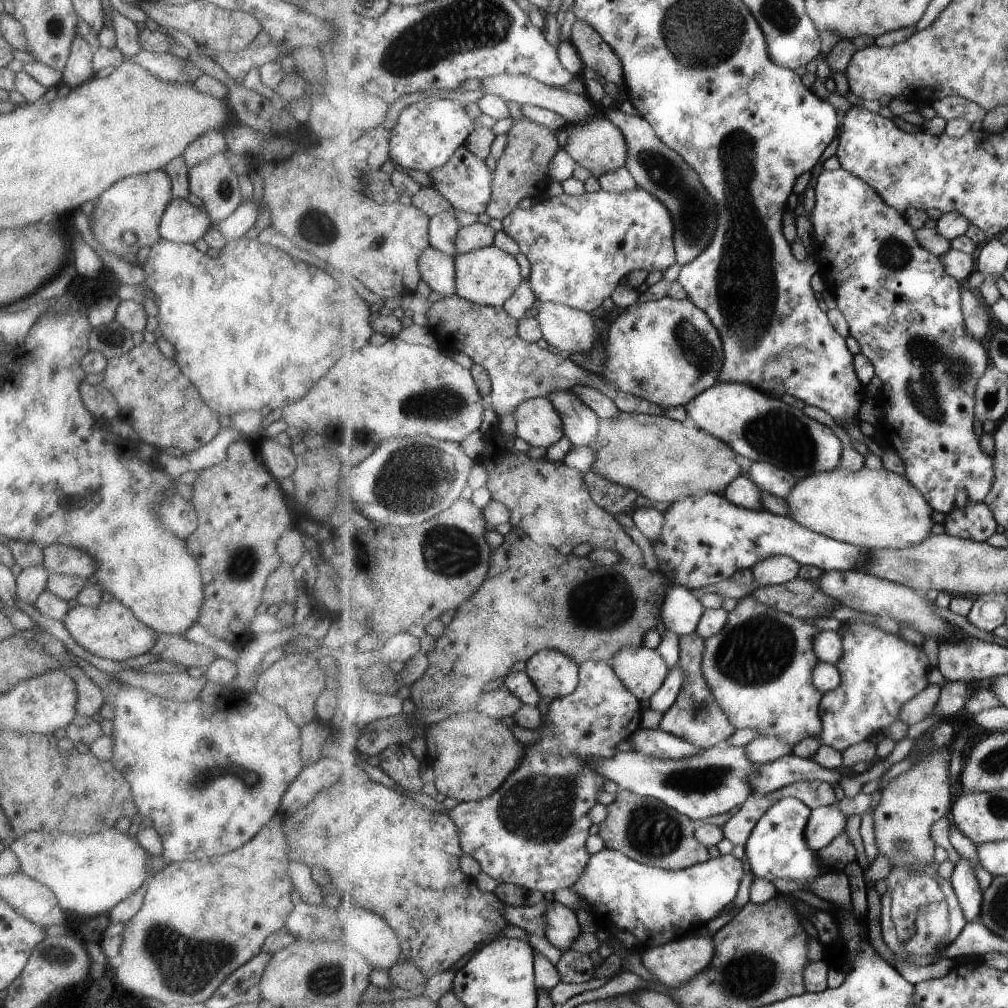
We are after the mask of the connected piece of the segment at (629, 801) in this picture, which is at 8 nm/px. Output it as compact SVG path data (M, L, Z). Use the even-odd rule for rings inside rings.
M618 788L615 796L616 800L607 805L607 820L599 824L599 834L608 848L619 850L646 866L673 871L685 870L711 860L708 847L696 838L696 831L702 826L701 821L680 814L661 800L641 797L631 790Z

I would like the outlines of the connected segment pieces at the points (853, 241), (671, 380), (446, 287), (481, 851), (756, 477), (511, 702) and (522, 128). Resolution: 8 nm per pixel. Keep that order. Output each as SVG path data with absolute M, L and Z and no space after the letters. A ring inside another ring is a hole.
M842 167L836 170L823 169L817 176L813 188L816 193L816 206L811 216L811 222L815 239L811 251L818 263L819 273L829 283L829 290L836 300L837 309L848 322L850 335L861 344L862 354L873 362L877 377L884 384L881 392L876 397L877 404L884 416L880 433L885 437L886 442L898 451L897 454L904 462L905 474L908 480L925 496L925 499L935 511L945 515L943 523L945 532L961 539L987 541L999 530L999 526L997 526L998 520L985 500L989 496L991 488L995 486L997 476L995 475L994 456L991 457L982 450L981 438L977 438L975 432L973 432L973 420L976 418L976 393L979 380L986 374L991 361L984 342L979 342L972 338L970 334L967 334L965 318L963 318L963 310L961 310L961 284L946 272L941 257L932 254L918 242L917 230L910 226L907 218L894 207L886 204L882 196L873 187L868 186L865 180L858 178L857 175Z
M664 297L643 305L633 304L621 314L613 316L606 334L608 362L603 377L618 391L633 397L649 400L667 410L676 406L686 406L697 399L703 391L712 388L718 381L726 358L722 336L709 315L697 307L690 299Z
M428 247L419 258L422 280L432 291L443 297L453 297L458 290L456 258Z
M586 661L580 668L577 690L552 700L549 706L554 738L525 748L527 756L523 764L488 798L459 803L447 812L459 832L462 850L478 861L481 872L498 883L515 884L531 892L543 893L575 886L592 858L587 850L587 840L591 836L587 831L595 822L589 818L589 810L597 803L597 792L602 791L601 786L607 780L593 764L613 758L617 754L615 746L643 728L641 701L631 693L609 662Z
M755 461L748 476L761 490L787 500L797 486L796 476L772 463Z
M504 683L499 688L483 690L478 700L478 708L481 708L490 716L501 719L513 718L515 712L523 704Z
M525 116L522 120L513 120L507 135L508 143L494 170L493 195L486 211L491 219L501 221L518 209L521 200L539 201L546 196L547 186L552 180L551 162L563 146L563 135Z

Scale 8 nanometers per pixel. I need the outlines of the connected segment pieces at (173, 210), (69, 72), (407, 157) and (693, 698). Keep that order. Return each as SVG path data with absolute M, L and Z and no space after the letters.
M174 197L160 219L158 232L161 239L194 244L211 228L211 222L202 208L194 208L187 198Z
M77 33L71 40L70 52L62 71L61 84L69 88L81 85L94 76L91 66L92 51L87 42Z
M430 97L405 108L392 129L389 158L403 168L419 170L427 175L447 164L457 148L467 147L467 140L474 132L473 118L463 107L458 101Z
M701 634L681 636L681 668L683 668L683 688L679 698L669 712L665 713L661 720L660 729L664 732L673 734L682 740L691 742L699 749L709 749L721 742L729 740L737 728L727 716L721 704L717 702L711 684L707 682L705 676L705 650L707 648L707 639Z

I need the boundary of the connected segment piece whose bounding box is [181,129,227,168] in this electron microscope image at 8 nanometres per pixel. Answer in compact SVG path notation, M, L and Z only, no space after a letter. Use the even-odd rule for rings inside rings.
M212 129L195 138L181 156L189 168L206 162L213 154L226 150L224 134L221 134L218 129Z

